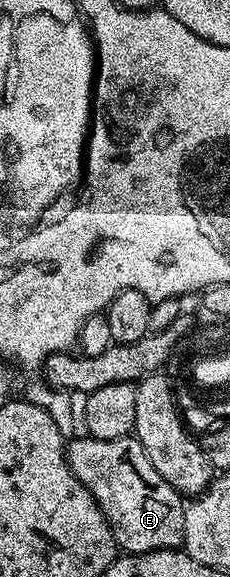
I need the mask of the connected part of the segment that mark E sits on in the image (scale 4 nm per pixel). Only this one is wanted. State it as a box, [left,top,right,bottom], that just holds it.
[66,436,187,554]

